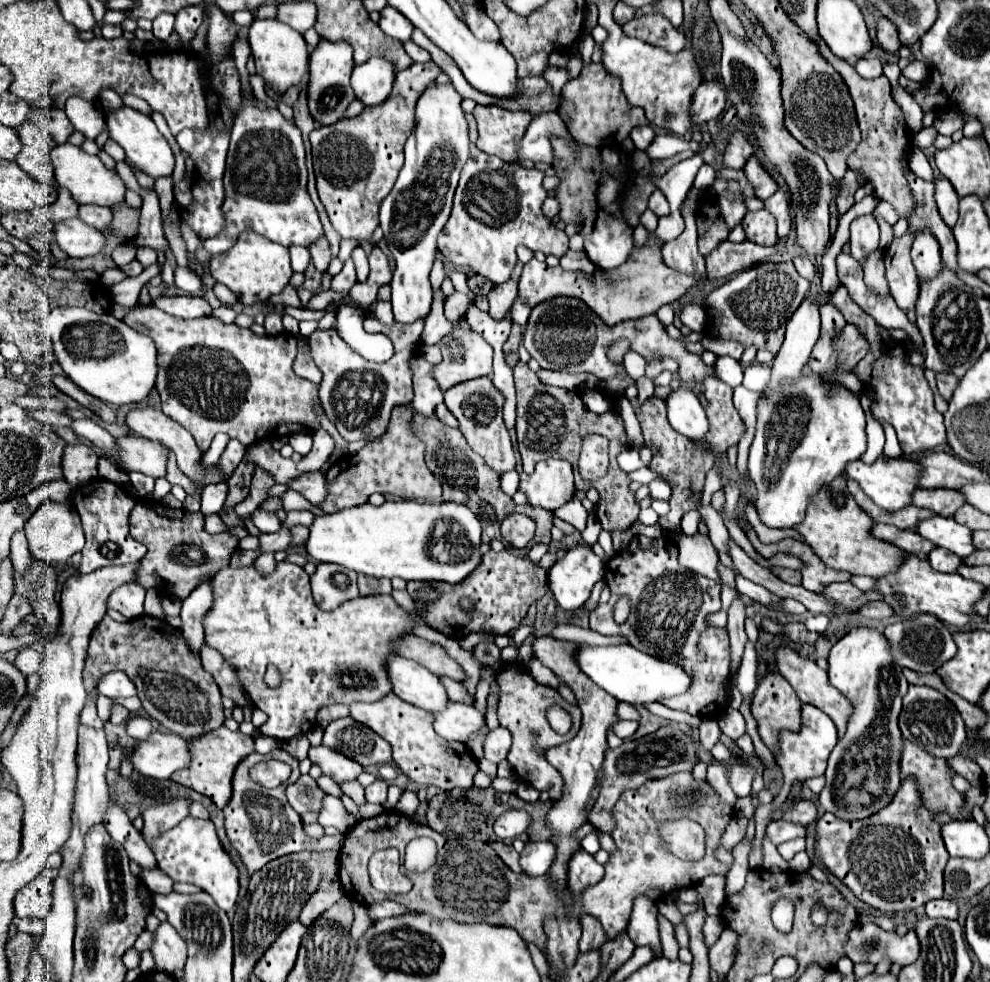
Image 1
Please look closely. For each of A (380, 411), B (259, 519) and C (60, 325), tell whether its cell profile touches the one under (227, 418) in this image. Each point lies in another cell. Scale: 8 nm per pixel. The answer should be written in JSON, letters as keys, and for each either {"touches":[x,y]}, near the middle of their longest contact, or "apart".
{"A":{"touches":[318,394]},"B":"apart","C":{"touches":[154,346]}}

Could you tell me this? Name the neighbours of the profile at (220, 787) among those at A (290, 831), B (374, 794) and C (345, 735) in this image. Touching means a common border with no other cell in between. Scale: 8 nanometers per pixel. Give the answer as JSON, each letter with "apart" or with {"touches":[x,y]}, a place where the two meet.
{"A":{"touches":[233,776]},"B":"apart","C":"apart"}

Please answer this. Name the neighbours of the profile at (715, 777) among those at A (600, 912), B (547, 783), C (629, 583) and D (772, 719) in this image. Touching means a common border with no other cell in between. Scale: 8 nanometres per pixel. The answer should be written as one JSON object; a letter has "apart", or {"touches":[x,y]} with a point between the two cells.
{"A":{"touches":[718,793]},"B":"apart","C":"apart","D":"apart"}

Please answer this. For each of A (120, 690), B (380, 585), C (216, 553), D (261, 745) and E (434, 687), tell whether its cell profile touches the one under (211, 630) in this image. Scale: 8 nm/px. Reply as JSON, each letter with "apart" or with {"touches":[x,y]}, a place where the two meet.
{"A":"apart","B":{"touches":[375,594]},"C":{"touches":[219,570]},"D":{"touches":[269,736]},"E":{"touches":[387,671]}}

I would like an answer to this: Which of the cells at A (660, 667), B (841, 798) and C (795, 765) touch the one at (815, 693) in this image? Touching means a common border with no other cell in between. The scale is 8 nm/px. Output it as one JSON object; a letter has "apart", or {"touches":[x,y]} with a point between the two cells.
{"A":"apart","B":{"touches":[846,698]},"C":{"touches":[826,714]}}

